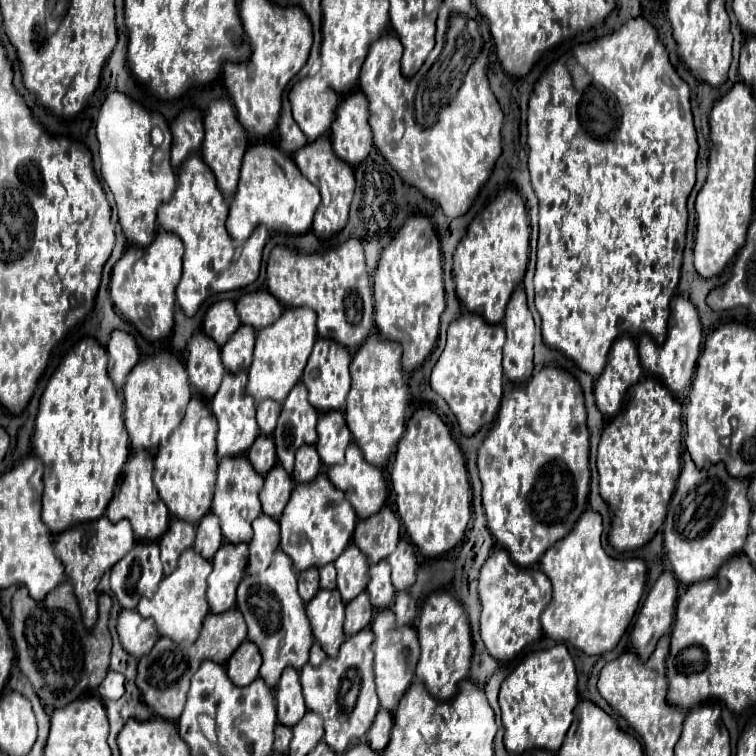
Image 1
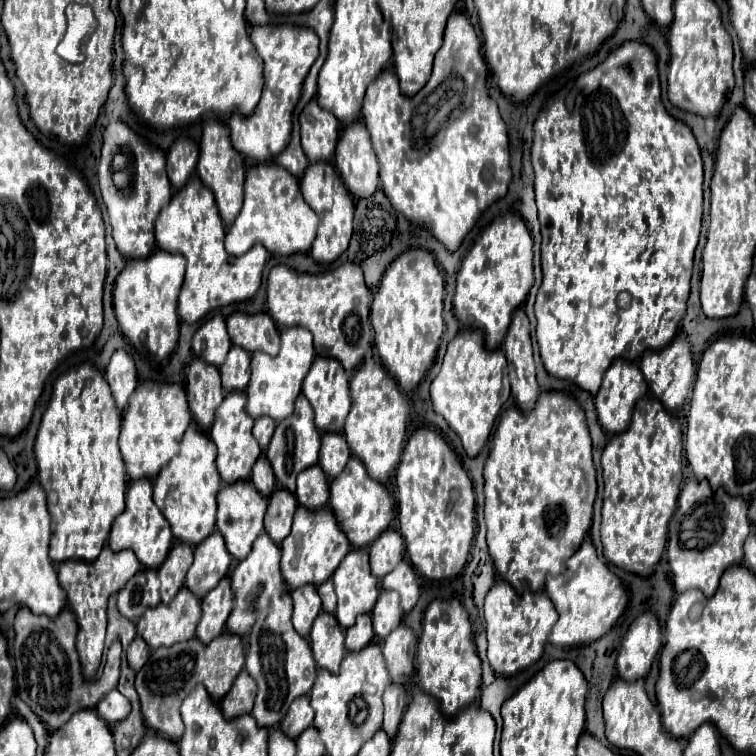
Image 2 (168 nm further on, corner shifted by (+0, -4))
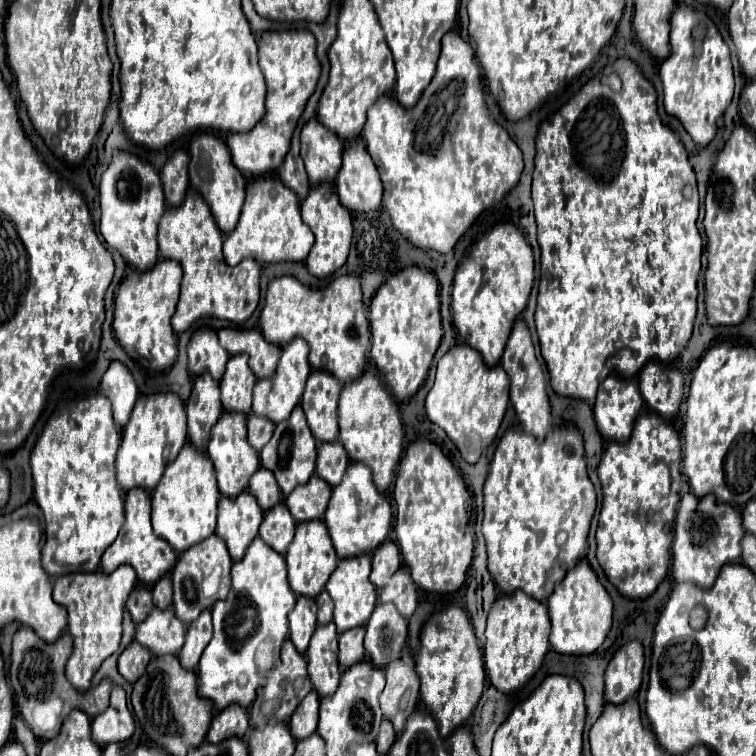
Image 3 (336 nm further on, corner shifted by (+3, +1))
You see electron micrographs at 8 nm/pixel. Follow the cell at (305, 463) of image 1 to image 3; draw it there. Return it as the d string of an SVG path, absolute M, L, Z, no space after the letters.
M313 474L309 482L297 486L285 498L285 504L297 522L305 522L323 518L329 498L331 498L331 486L323 478Z

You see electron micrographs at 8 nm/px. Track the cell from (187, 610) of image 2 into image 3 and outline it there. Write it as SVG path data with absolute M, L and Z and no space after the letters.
M173 608L151 610L149 616L137 624L135 640L157 656L179 654L183 648L187 626L175 616Z

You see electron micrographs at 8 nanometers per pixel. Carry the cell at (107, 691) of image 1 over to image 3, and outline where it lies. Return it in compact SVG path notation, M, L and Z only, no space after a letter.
M113 686L109 708L97 714L97 718L93 718L91 728L93 728L93 740L99 746L127 740L133 734L135 720L127 708L127 698L123 688Z

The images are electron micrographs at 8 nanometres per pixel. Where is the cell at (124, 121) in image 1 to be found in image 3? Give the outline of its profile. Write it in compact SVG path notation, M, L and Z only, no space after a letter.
M115 150L99 184L101 198L101 234L105 242L115 248L129 266L145 272L159 258L157 222L165 212L165 196L161 190L159 172L145 164L135 154Z

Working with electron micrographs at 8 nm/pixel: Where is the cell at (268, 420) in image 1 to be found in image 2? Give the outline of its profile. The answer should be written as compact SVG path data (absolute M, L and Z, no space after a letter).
M258 417L258 419L256 419L256 425L254 425L254 437L256 437L258 445L262 447L262 451L268 447L274 429L276 429L276 423L274 423L272 419L268 419L268 417Z

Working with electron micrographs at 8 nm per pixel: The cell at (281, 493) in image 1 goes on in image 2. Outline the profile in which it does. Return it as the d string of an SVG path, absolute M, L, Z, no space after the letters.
M276 489L272 497L268 499L268 513L264 519L264 527L266 527L268 537L276 545L280 545L288 537L296 507L298 507L296 497L284 489Z

